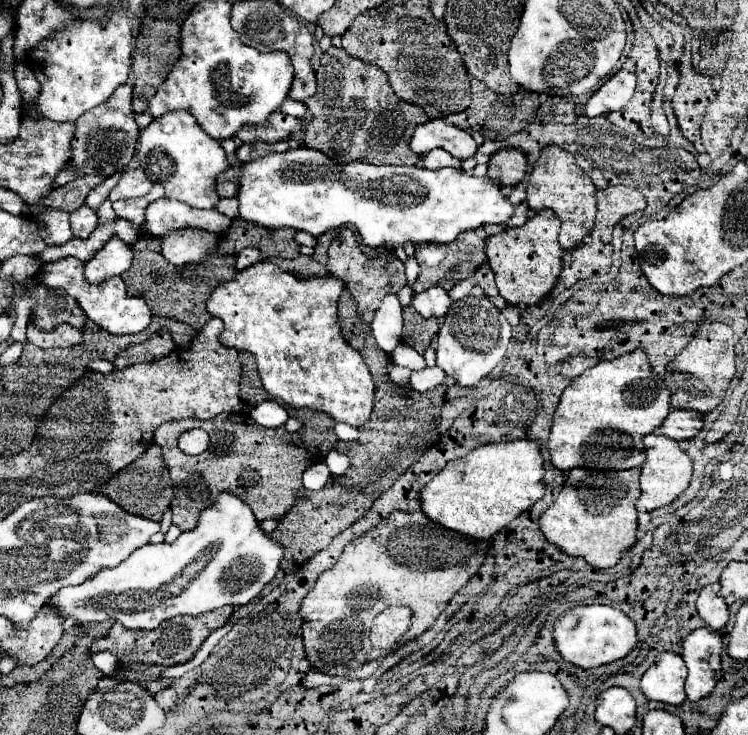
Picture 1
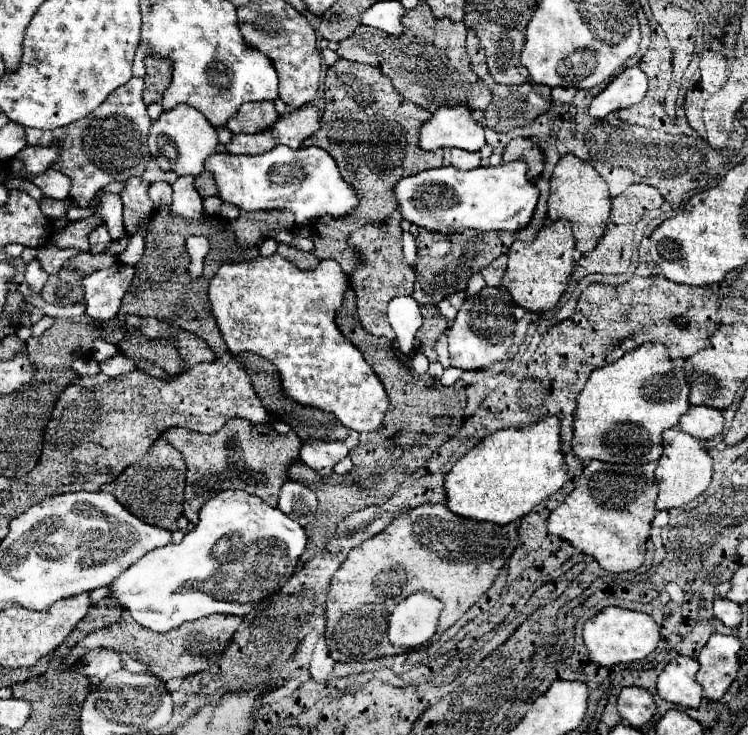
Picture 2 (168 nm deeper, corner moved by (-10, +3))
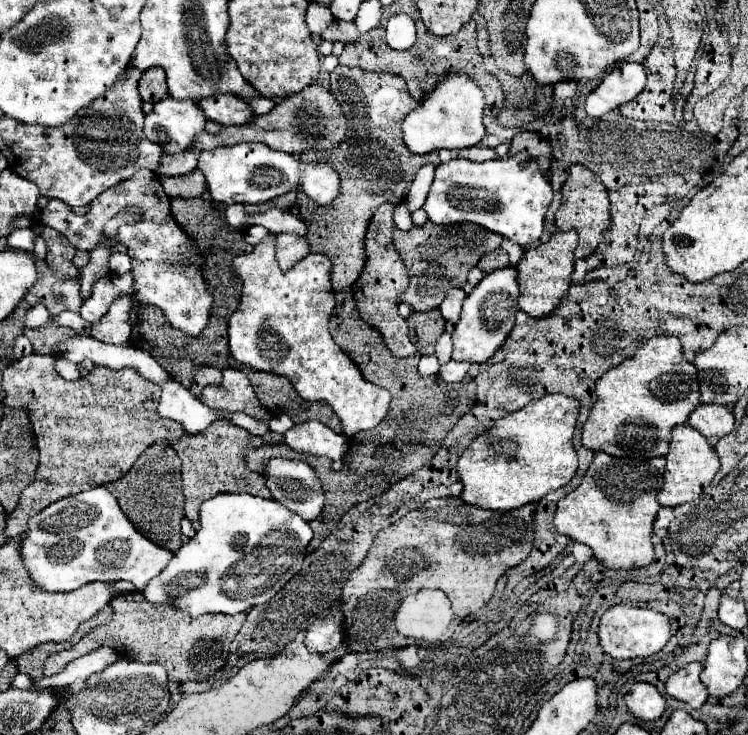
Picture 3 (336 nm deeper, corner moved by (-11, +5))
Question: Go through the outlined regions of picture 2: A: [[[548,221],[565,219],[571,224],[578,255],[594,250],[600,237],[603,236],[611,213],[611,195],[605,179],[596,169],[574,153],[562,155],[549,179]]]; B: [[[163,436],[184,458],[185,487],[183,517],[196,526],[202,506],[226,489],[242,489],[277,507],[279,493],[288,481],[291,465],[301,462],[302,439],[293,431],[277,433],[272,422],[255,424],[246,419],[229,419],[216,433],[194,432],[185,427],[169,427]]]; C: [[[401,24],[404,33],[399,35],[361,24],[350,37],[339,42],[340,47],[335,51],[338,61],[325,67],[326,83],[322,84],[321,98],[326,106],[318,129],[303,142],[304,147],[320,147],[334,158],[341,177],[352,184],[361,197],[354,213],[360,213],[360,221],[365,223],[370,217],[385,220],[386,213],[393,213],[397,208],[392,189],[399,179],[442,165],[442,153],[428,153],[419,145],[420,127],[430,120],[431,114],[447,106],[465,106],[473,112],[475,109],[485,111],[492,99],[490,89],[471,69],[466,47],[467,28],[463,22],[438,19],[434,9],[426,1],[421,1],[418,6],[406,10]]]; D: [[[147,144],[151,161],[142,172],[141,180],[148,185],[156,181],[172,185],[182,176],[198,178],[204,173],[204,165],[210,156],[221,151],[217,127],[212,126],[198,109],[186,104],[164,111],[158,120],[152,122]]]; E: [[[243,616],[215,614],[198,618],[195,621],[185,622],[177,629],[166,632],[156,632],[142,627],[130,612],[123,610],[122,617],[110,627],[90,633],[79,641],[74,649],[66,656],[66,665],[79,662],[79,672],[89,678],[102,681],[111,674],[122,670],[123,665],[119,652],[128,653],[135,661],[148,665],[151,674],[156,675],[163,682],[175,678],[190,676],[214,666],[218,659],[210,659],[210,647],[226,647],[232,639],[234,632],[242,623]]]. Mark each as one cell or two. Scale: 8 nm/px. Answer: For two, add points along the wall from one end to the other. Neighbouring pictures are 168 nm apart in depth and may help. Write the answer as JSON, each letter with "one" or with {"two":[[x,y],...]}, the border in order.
{"A":"one","B":"one","C":{"two":[[339,58],[364,62],[376,67],[391,81],[399,94],[431,113]]},"D":{"two":[[151,159],[164,170],[175,172],[179,176]]},"E":{"two":[[118,652],[109,648],[95,648],[84,654],[78,661]]}}

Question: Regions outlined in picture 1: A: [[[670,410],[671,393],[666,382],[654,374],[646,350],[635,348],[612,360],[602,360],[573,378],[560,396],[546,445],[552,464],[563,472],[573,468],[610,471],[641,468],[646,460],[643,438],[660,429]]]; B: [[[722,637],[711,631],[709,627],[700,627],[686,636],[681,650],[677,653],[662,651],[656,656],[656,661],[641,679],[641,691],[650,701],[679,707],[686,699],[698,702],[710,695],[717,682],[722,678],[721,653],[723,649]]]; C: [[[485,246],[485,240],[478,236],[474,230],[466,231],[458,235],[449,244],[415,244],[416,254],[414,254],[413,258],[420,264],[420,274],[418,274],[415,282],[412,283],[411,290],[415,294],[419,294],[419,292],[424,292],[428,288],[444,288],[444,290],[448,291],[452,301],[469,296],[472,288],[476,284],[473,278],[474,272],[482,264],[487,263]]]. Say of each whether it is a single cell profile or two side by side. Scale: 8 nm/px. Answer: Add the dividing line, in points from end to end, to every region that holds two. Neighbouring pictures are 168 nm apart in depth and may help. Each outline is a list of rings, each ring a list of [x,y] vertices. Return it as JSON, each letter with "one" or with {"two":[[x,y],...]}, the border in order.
{"A":"one","B":{"two":[[679,650],[686,667],[684,690],[687,698]]},"C":{"two":[[472,278],[461,279],[448,291]]}}

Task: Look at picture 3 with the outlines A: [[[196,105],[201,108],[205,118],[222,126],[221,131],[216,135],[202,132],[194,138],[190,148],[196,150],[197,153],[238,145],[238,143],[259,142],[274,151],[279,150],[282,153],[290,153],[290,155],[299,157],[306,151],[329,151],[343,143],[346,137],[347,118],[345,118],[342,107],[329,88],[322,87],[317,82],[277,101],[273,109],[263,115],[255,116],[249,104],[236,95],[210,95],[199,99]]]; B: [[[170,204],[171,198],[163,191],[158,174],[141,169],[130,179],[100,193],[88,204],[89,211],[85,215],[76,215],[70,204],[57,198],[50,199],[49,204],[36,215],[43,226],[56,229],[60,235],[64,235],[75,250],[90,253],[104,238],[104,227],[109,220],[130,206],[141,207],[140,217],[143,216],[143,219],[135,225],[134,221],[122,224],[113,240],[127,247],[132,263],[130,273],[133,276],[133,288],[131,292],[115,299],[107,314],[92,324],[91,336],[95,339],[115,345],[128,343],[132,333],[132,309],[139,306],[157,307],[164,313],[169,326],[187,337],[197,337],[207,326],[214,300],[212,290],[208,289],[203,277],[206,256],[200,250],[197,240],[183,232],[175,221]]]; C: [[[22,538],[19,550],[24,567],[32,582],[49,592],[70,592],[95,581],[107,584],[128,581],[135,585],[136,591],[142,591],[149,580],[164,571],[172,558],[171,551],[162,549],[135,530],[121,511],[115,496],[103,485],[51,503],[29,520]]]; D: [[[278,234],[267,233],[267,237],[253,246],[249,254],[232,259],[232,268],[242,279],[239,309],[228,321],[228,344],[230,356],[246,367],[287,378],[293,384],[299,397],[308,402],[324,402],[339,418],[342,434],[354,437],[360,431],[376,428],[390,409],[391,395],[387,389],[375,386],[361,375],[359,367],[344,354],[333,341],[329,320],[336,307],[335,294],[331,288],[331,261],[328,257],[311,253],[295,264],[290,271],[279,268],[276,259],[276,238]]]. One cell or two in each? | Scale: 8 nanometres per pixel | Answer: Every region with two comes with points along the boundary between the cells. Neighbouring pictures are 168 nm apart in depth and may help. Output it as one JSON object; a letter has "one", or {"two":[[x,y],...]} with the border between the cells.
{"A":{"two":[[254,115],[248,122],[240,126],[222,126]]},"B":"one","C":"one","D":"one"}

